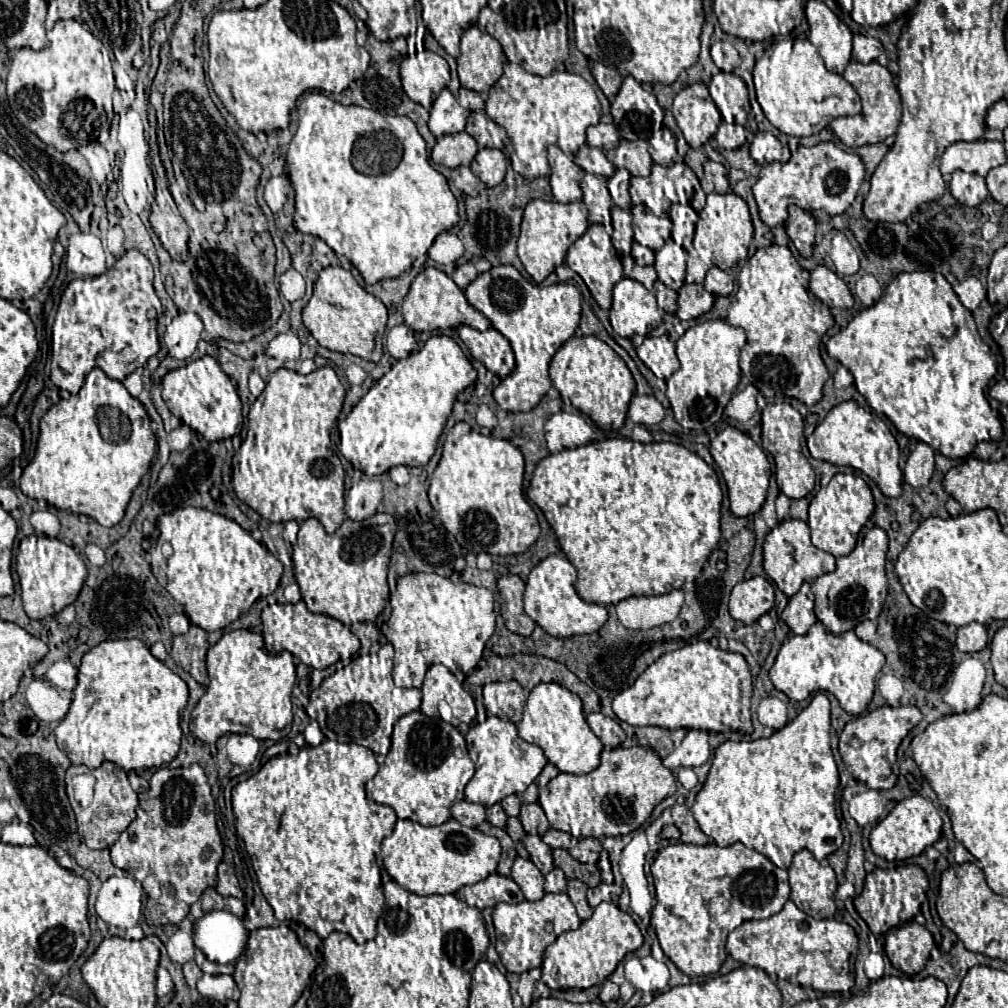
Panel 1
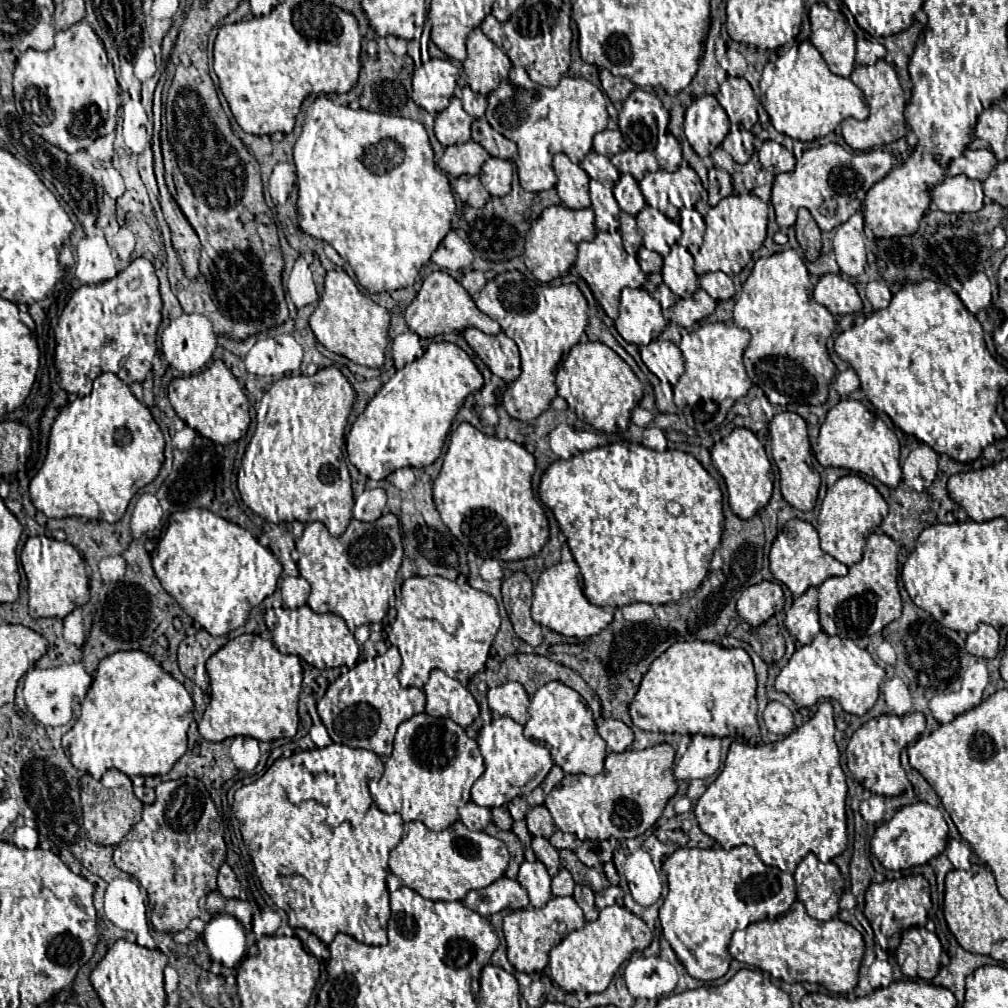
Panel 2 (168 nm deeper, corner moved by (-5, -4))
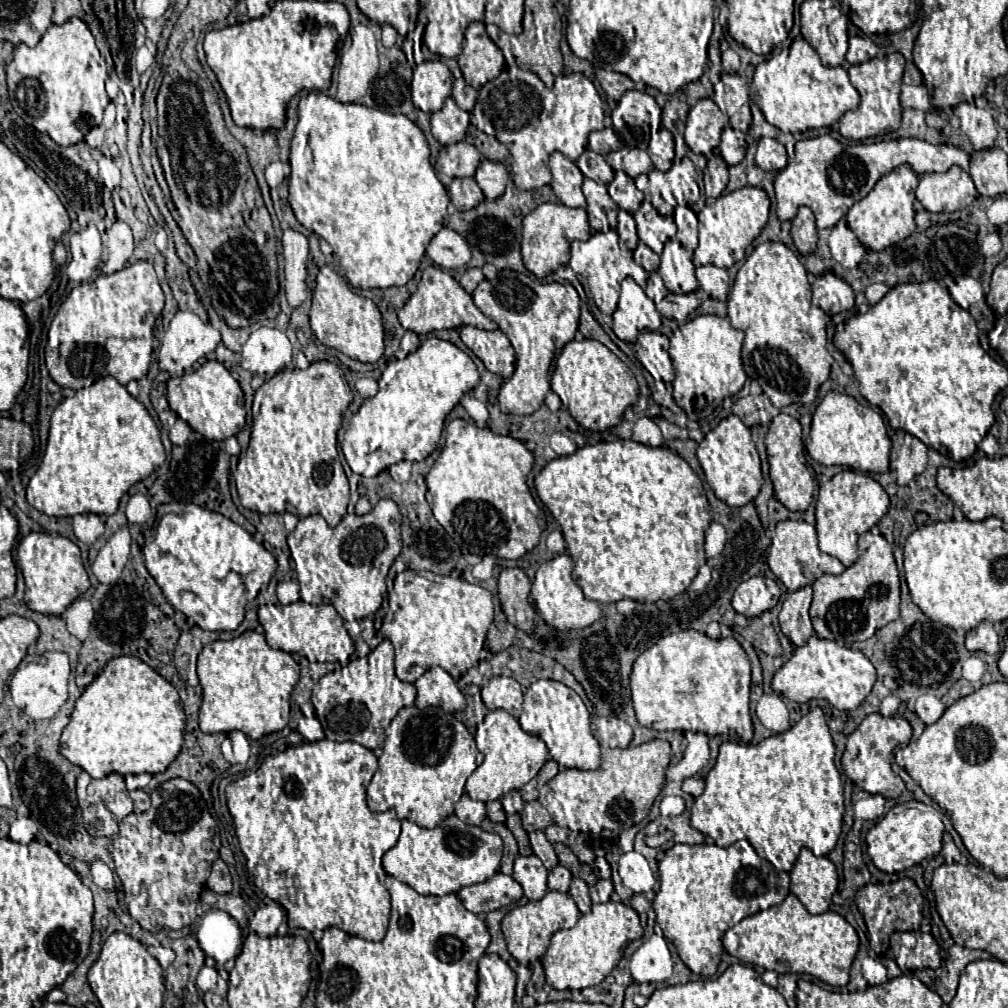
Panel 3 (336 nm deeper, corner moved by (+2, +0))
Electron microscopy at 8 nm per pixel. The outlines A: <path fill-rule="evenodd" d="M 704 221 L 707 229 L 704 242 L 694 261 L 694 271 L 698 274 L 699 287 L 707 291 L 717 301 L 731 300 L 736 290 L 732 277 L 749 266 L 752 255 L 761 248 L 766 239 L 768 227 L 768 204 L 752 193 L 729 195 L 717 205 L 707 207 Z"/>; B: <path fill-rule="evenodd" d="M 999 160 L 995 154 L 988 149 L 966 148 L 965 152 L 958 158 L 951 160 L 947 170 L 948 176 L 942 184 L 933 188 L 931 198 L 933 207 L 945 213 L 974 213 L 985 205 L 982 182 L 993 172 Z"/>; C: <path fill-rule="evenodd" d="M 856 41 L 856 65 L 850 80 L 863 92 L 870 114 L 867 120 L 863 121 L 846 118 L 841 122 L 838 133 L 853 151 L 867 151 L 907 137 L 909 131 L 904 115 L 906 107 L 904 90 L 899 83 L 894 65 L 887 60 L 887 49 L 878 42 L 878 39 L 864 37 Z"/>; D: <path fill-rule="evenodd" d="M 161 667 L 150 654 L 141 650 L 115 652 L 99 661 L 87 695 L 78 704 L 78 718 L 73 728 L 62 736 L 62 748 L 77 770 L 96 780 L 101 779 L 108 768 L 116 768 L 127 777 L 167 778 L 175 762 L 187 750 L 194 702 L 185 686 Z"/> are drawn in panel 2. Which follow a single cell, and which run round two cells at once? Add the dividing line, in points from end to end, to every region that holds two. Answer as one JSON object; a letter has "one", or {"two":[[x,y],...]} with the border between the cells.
{"A":{"two":[[698,276],[708,271],[718,270],[732,276]]},"B":{"two":[[948,176],[964,173],[972,179],[978,179],[981,182]]},"C":{"two":[[886,59],[881,58],[871,64],[856,65]]},"D":"one"}

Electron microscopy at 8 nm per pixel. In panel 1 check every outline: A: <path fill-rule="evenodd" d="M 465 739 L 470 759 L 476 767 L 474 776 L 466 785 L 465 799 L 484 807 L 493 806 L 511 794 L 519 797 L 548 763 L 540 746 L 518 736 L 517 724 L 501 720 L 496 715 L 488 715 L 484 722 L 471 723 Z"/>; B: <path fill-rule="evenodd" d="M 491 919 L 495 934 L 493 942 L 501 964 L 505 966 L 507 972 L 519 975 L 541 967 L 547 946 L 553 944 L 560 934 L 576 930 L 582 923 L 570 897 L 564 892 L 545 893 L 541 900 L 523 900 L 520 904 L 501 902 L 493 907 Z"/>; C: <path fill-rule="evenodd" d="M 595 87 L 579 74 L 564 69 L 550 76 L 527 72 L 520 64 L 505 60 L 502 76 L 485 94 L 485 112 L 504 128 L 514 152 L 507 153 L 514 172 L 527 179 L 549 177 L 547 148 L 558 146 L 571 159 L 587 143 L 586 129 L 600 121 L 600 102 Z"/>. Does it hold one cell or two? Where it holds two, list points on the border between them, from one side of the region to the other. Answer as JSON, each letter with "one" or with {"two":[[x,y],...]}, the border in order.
{"A":"one","B":"one","C":"one"}

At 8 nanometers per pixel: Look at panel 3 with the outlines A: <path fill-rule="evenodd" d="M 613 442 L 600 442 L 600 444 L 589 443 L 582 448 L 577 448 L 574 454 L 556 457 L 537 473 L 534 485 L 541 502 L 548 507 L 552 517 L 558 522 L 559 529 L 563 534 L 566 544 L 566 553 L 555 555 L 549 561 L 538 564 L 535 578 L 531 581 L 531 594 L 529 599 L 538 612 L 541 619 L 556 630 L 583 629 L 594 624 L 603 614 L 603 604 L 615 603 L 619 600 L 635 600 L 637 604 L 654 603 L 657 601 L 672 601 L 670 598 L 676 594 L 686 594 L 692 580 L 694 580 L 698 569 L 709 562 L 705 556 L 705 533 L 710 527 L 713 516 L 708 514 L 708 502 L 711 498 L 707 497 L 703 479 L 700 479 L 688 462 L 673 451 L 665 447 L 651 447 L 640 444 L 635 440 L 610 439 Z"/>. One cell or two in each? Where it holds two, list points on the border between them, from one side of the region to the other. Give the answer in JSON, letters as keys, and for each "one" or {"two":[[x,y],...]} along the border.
{"A":{"two":[[566,552],[573,561],[572,576],[575,583],[587,597],[602,605]]}}

